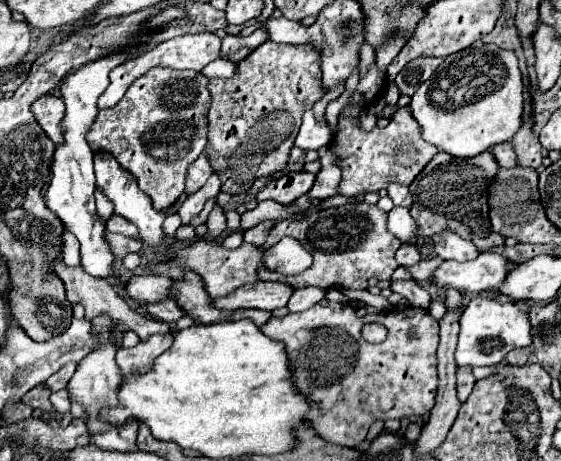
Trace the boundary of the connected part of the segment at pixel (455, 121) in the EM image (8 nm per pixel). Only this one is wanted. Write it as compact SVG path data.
M480 43L462 49L454 55L448 55L438 65L438 71L434 71L434 75L426 83L422 83L422 87L412 95L410 111L414 119L420 123L422 137L426 141L436 145L440 151L460 159L476 157L498 143L510 141L522 127L522 111L524 111L524 85L514 51L500 49L494 43Z

